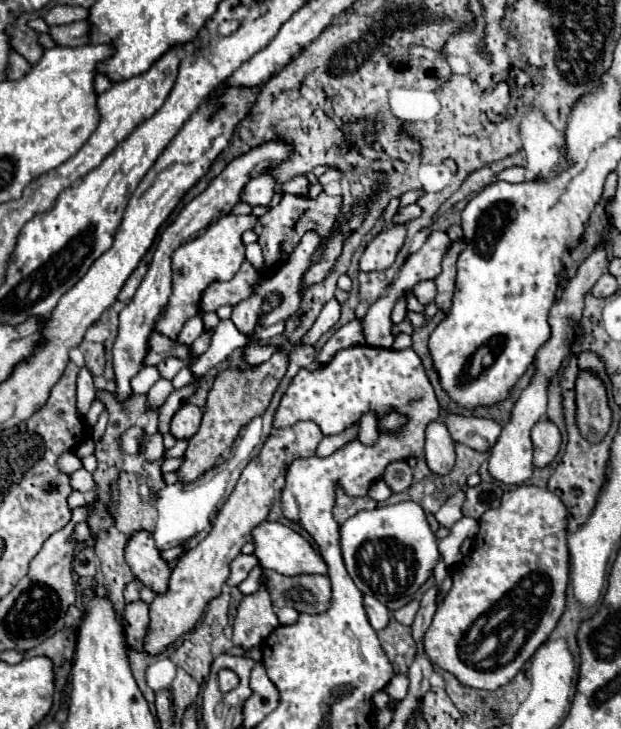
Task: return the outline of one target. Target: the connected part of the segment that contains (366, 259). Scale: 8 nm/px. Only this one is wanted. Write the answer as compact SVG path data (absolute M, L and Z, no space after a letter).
M393 225L391 229L381 231L365 247L365 253L361 255L361 261L359 261L361 271L385 271L387 267L391 267L399 249L403 247L405 235L407 231L403 225Z

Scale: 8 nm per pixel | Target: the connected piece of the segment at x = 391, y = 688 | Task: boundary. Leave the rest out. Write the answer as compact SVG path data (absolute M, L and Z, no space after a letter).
M395 675L393 681L389 681L389 685L385 687L385 691L387 691L387 693L391 695L391 699L397 703L397 701L401 701L401 699L405 697L407 685L409 685L407 675Z

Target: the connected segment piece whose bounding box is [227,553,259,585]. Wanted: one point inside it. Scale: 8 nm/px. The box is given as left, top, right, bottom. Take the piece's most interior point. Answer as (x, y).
(241, 567)

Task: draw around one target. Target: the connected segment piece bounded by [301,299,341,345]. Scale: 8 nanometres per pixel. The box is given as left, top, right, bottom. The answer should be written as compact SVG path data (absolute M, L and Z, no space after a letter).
M331 299L323 305L315 325L301 337L301 345L313 345L323 333L327 333L337 321L339 321L339 315L341 315L341 305L337 299Z

